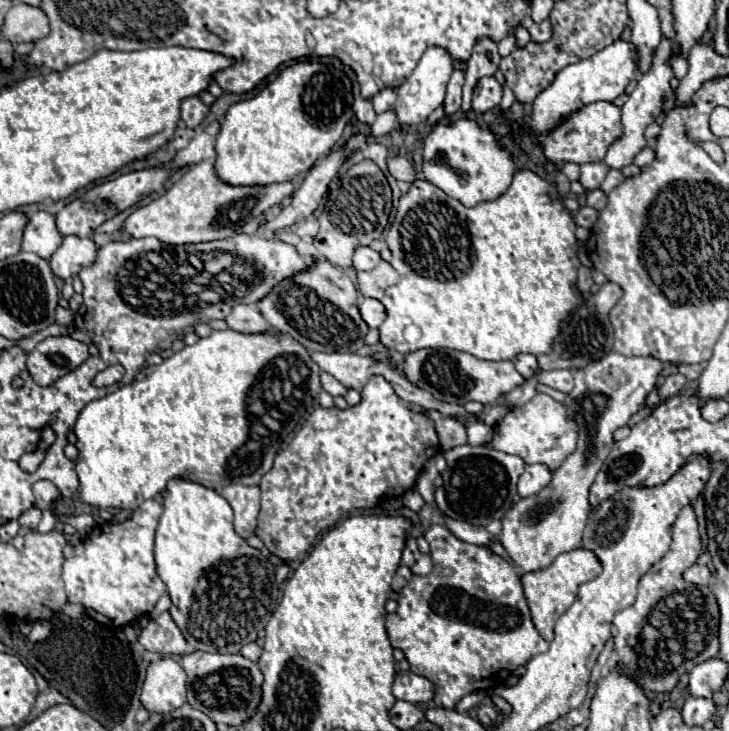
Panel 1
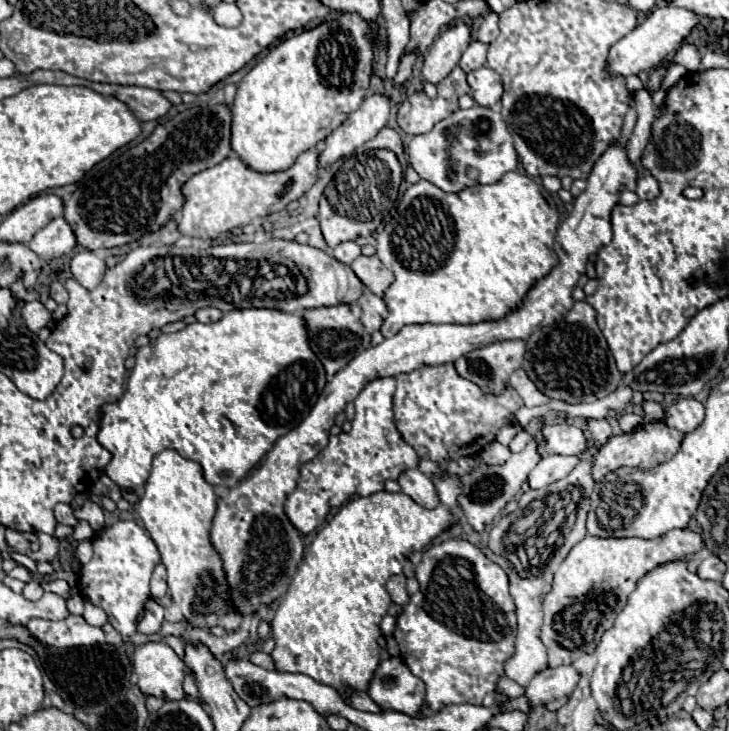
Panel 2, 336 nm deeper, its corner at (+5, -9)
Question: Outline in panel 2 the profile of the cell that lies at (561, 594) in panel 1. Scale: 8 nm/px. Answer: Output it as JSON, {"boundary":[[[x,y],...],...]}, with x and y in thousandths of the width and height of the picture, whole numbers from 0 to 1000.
{"boundary":[[[922,724],[908,735],[900,737],[881,737],[881,735],[815,735],[804,732],[793,746],[785,748],[774,770],[768,773],[765,784],[760,787],[757,808],[746,819],[746,855],[743,855],[743,880],[752,888],[754,912],[765,910],[785,910],[798,893],[815,893],[818,882],[829,863],[842,855],[845,841],[856,833],[861,814],[872,806],[878,789],[892,784],[897,776],[916,770],[916,767],[938,767],[944,759],[957,756],[966,751],[966,737],[960,729],[949,724]]]}

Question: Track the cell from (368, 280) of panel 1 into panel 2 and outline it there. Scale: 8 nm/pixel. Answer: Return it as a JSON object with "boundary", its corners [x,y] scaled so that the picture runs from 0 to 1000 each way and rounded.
{"boundary":[[[494,349],[480,365],[491,376],[491,382],[505,393],[505,398],[510,398],[516,404],[527,404],[527,398],[540,384],[540,373],[535,373],[516,349],[510,349],[510,352]]]}

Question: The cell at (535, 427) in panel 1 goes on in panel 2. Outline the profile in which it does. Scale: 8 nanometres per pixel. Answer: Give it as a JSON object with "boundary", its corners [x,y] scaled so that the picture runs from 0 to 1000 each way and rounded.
{"boundary":[[[757,581],[757,584],[746,584],[741,590],[741,595],[749,601],[749,609],[741,611],[743,625],[749,622],[793,622],[804,614],[804,598],[801,590],[790,581]]]}

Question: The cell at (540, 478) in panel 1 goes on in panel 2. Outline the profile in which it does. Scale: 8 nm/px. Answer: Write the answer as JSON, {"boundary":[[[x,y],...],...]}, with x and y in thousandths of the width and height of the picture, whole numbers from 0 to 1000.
{"boundary":[[[752,622],[746,625],[724,650],[724,663],[727,669],[743,669],[771,653],[776,653],[790,636],[796,625],[793,622]]]}

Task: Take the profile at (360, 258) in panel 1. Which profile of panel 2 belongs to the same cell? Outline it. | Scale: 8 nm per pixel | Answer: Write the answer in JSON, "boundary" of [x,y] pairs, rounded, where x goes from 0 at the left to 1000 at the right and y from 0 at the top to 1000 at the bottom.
{"boundary":[[[472,330],[472,332],[466,332],[466,335],[461,335],[461,338],[455,341],[455,349],[458,349],[464,357],[480,363],[480,360],[494,349],[494,338],[491,338],[491,332],[486,332],[486,330]]]}

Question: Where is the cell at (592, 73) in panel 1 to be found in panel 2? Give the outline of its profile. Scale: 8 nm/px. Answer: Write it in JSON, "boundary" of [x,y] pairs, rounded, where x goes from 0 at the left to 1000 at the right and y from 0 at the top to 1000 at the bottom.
{"boundary":[[[925,7],[897,12],[889,26],[883,26],[867,45],[861,45],[837,67],[834,75],[837,100],[861,105],[861,103],[875,103],[878,97],[894,98],[903,90],[918,86],[927,67],[936,62],[941,51],[947,51],[949,40],[957,31],[960,31],[960,21],[947,12],[933,12]]]}

